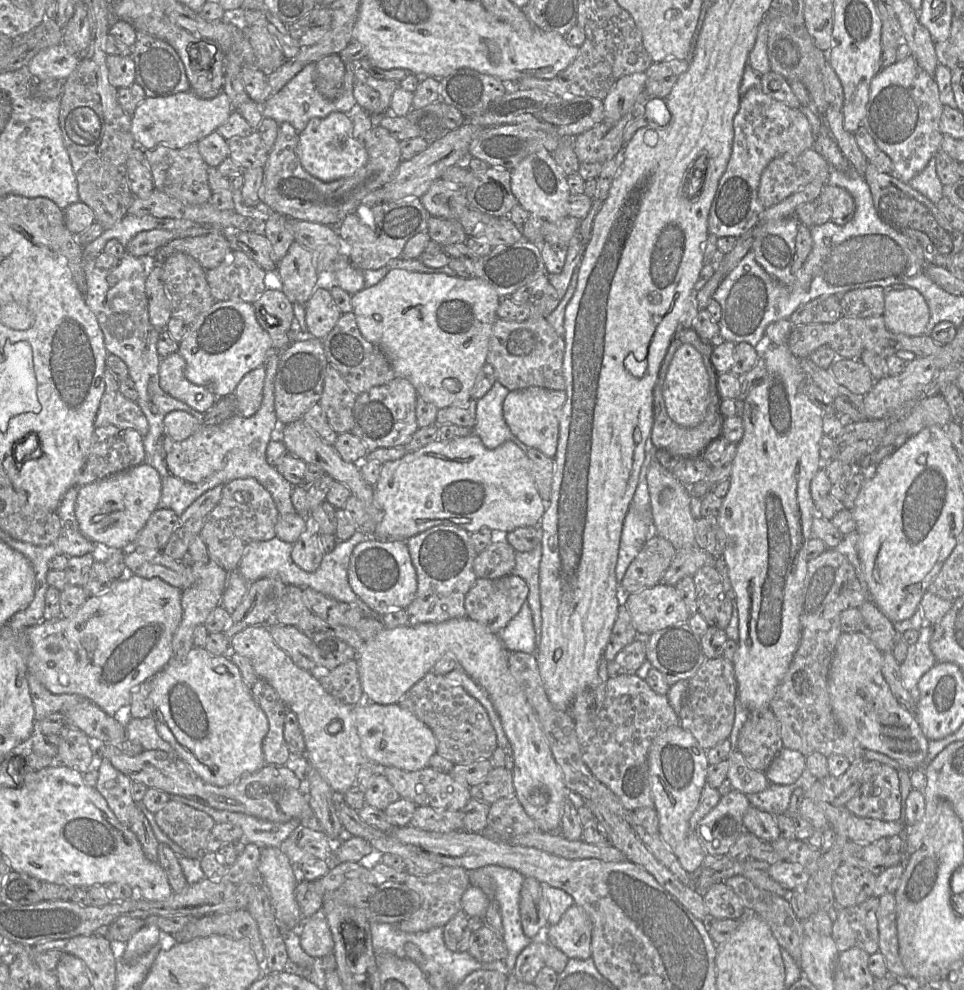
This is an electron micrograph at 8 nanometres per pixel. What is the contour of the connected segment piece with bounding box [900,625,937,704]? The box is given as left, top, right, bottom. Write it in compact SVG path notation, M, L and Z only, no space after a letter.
M923 625L919 630L916 643L908 647L906 658L900 664L903 687L909 692L916 704L920 699L919 680L937 663L930 649L932 633L933 625Z

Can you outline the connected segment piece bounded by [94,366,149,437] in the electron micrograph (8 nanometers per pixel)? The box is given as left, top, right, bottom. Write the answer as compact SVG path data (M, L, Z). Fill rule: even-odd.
M107 366L104 371L105 390L94 420L95 428L115 425L137 430L143 437L149 424L137 402L127 399L119 390L119 381Z

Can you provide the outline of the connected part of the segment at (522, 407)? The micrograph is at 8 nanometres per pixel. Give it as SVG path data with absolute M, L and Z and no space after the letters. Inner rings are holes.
M542 387L510 391L503 402L503 417L511 432L524 445L554 458L559 440L560 415L566 398L564 390L549 390Z

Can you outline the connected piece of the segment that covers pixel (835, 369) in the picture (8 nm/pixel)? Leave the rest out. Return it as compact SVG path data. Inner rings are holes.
M837 358L830 369L836 381L856 395L864 396L876 382L861 360Z

